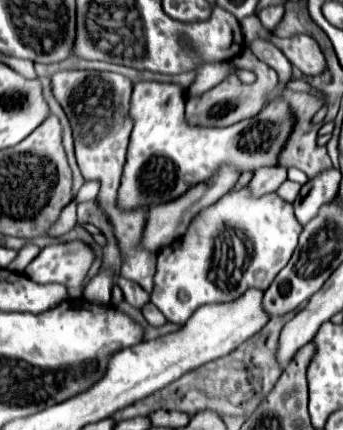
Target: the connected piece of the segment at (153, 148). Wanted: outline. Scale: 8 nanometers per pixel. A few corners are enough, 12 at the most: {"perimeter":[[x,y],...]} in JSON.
{"perimeter":[[134,84],[122,208],[170,202],[222,164],[274,166],[294,126],[274,100],[186,124],[176,84]]}

